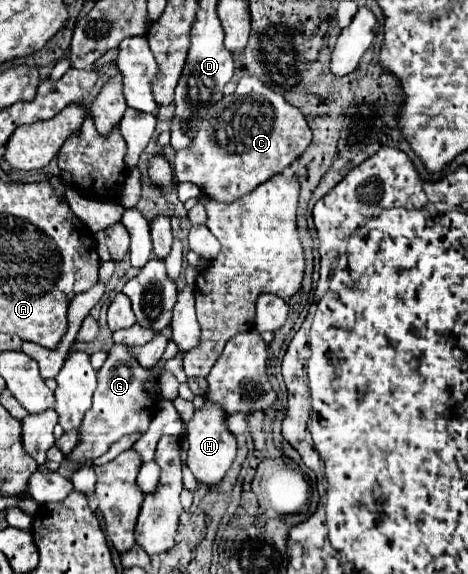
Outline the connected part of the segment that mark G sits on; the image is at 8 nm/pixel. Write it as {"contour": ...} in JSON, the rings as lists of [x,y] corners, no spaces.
{"contour":[[[115,344],[111,348],[107,362],[97,372],[97,380],[99,380],[99,384],[93,394],[93,406],[87,410],[83,424],[81,424],[81,442],[67,456],[77,462],[91,462],[91,460],[103,456],[113,442],[117,442],[123,436],[133,434],[135,430],[145,432],[157,410],[155,400],[145,392],[145,386],[149,382],[153,384],[155,378],[151,376],[151,370],[141,368],[135,362],[135,358],[131,358],[127,346]]]}

